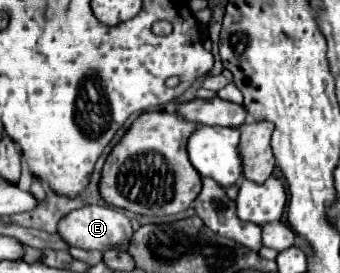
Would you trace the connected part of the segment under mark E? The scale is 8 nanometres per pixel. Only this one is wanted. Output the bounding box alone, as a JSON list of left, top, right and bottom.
[58,206,132,252]

